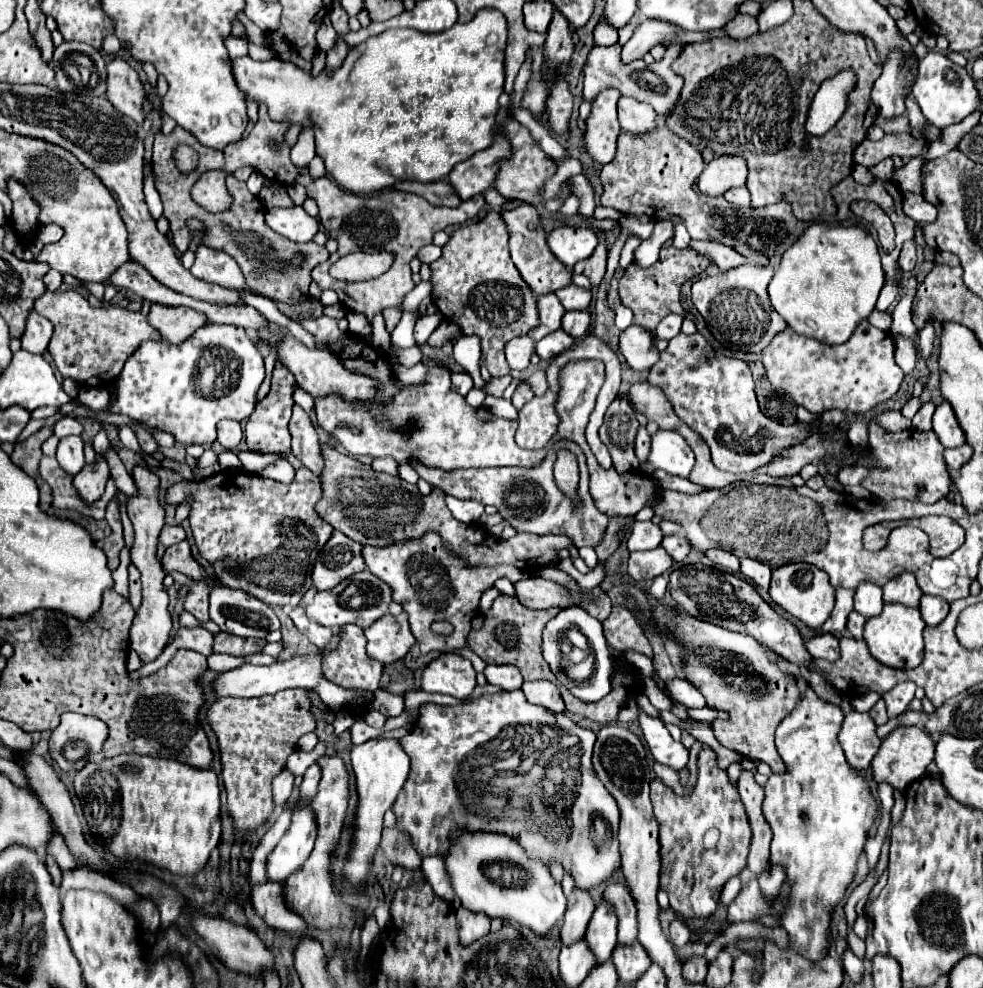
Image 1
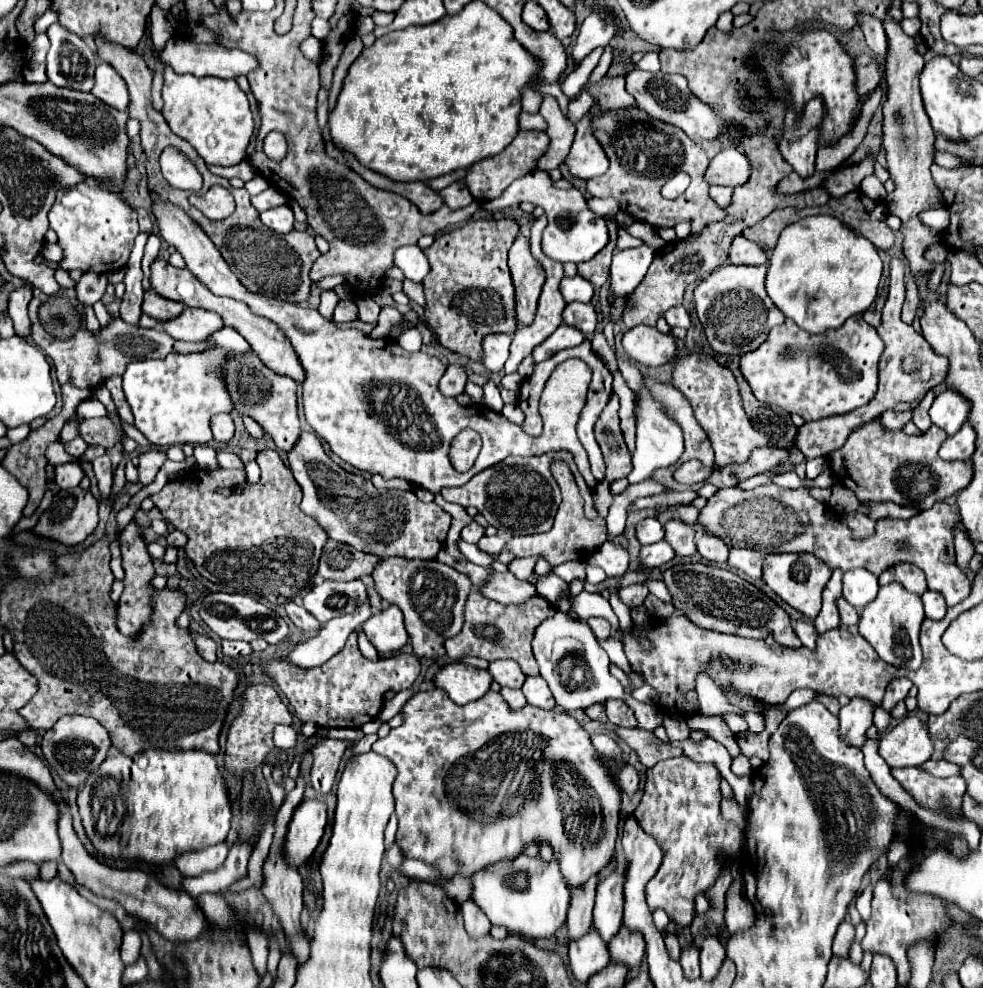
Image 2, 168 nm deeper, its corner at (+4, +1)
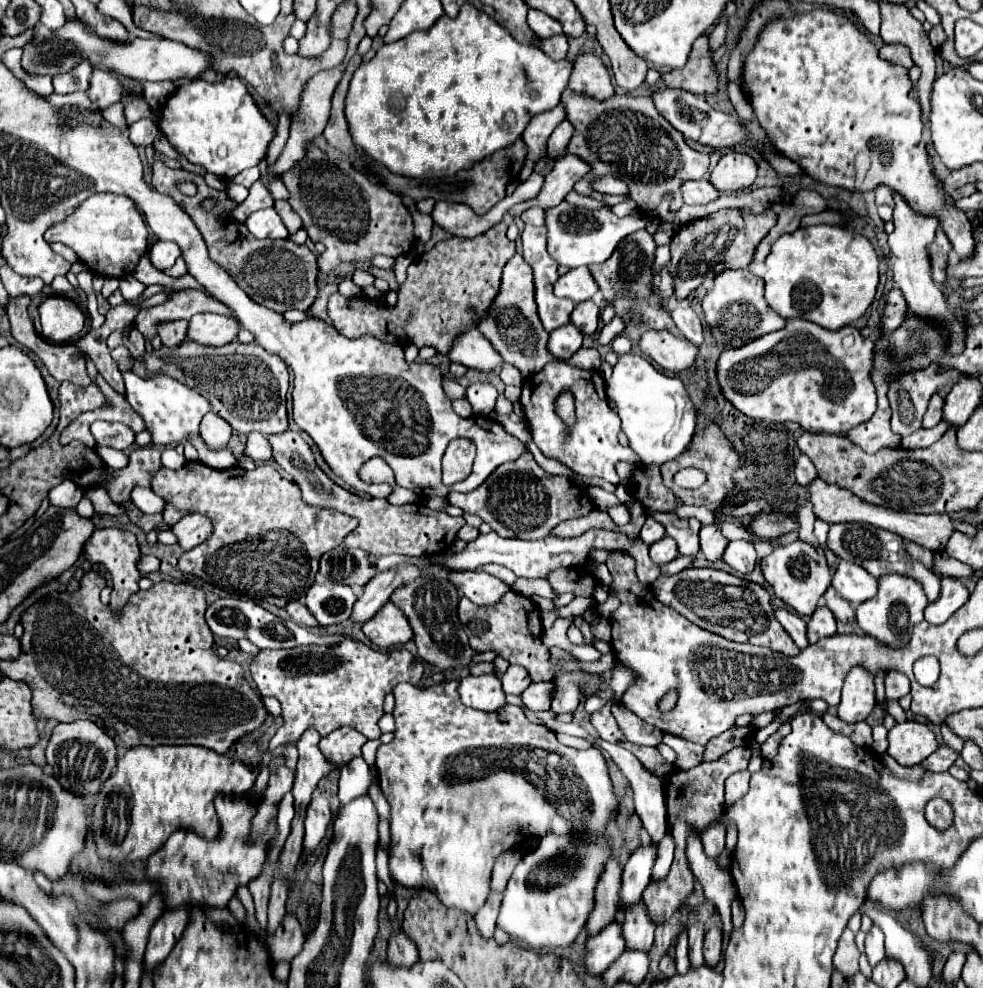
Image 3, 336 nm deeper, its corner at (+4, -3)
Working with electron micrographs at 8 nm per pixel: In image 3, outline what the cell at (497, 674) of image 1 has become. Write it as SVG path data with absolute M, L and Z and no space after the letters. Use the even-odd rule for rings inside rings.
M510 665L508 671L500 677L500 681L502 681L506 695L520 695L532 683L526 669L522 669L518 665Z

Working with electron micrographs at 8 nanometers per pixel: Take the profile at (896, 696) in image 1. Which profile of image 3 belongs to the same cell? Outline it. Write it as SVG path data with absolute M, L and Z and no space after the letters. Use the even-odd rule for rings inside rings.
M888 671L884 685L886 685L886 699L900 699L906 693L910 693L910 681L900 671Z

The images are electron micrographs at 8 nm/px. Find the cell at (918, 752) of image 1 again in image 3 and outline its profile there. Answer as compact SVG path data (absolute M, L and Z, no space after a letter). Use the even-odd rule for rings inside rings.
M902 721L888 731L888 755L900 765L918 765L938 749L934 731L920 721Z

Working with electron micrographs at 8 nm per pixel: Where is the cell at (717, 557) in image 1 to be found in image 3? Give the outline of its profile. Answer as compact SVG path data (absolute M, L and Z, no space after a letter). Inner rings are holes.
M716 523L704 525L700 529L700 549L706 555L708 561L718 561L728 545L728 539L720 533L720 527Z

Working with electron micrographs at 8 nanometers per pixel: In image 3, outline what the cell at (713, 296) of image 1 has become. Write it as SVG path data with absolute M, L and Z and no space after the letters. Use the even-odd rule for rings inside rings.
M726 269L718 273L714 279L714 287L702 301L702 307L708 325L712 325L714 329L714 337L720 343L728 343L732 347L742 347L756 337L778 331L786 325L786 319L770 309L764 299L764 281L752 275L748 269Z

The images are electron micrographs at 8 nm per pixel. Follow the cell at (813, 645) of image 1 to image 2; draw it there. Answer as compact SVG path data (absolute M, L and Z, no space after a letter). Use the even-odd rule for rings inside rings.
M810 619L798 621L798 623L794 625L794 631L796 631L796 635L798 635L798 639L802 641L802 645L804 645L804 647L814 649L816 639L818 639L818 633L816 633L816 629L814 629L814 625L812 625L812 621L810 621Z

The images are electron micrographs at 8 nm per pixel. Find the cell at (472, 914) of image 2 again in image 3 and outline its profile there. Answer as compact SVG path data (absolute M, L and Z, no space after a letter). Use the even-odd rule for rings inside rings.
M494 893L486 899L484 907L476 913L476 925L482 933L484 939L490 939L494 935L494 929L496 929L496 917L498 917L498 911L500 911L500 903L502 903L502 895L500 893Z

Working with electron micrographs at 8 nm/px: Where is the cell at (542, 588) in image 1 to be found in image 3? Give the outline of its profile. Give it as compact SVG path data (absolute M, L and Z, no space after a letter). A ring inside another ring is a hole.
M482 569L476 571L450 571L448 581L458 589L460 595L468 597L476 605L494 605L500 601L502 593L510 591L506 583L498 577L484 573Z

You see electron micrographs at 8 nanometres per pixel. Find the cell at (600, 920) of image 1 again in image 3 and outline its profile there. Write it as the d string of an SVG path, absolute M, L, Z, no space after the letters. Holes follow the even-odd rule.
M642 845L632 853L622 875L620 897L624 905L632 905L642 897L646 885L652 881L654 861L656 861L656 849L652 845Z

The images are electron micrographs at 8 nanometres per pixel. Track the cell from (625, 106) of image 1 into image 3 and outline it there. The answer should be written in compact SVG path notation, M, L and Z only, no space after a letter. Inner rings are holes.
M578 53L572 61L574 69L570 75L570 89L596 99L608 99L614 95L614 85L604 63L592 53Z

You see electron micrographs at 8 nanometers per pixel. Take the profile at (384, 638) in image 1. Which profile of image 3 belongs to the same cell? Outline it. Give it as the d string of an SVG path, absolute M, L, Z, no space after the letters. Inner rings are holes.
M388 601L370 621L366 621L362 631L374 645L382 649L404 645L414 635L406 615L392 601Z

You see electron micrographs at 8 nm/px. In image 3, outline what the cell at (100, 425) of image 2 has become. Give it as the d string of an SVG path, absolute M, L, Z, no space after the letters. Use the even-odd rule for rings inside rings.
M96 421L92 425L92 435L98 445L108 445L114 449L128 449L136 437L136 433L128 425L106 421Z

